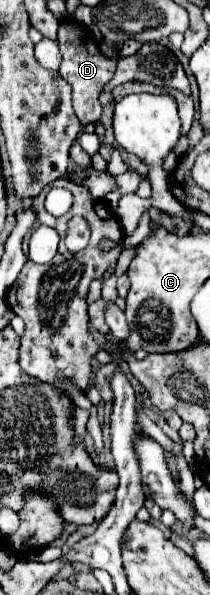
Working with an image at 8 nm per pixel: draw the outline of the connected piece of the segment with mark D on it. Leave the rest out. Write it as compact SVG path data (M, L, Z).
M62 19L60 29L58 29L58 43L60 43L60 53L62 53L62 63L58 73L70 83L72 87L72 107L76 117L80 119L82 125L96 123L102 113L102 105L98 101L98 95L102 93L102 87L114 77L116 71L116 57L106 57L100 51L100 43L94 39L92 31L78 23L76 19Z

